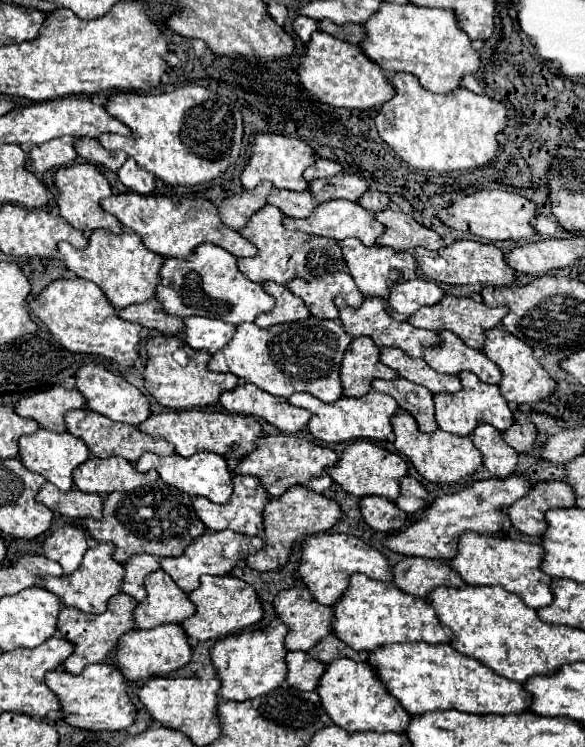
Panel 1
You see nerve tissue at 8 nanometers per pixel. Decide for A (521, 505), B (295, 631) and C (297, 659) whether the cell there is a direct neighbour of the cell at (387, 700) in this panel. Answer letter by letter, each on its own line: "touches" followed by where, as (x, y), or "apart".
A: apart
B: apart
C: touches (320, 677)

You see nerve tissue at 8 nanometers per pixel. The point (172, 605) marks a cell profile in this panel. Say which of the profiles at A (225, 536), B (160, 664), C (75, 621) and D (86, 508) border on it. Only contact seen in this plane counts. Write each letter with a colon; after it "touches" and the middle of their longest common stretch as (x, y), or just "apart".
A: touches (173, 581)
B: touches (158, 625)
C: touches (132, 616)
D: apart

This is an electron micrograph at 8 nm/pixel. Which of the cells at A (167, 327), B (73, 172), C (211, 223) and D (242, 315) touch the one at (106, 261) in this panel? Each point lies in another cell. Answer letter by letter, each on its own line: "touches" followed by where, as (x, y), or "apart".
A: touches (134, 303)
B: touches (108, 230)
C: touches (143, 243)
D: touches (159, 279)

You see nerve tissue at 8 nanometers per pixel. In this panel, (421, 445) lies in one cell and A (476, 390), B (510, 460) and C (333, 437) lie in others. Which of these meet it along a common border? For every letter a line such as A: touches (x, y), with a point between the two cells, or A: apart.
A: touches (453, 433)
B: touches (476, 448)
C: touches (390, 420)

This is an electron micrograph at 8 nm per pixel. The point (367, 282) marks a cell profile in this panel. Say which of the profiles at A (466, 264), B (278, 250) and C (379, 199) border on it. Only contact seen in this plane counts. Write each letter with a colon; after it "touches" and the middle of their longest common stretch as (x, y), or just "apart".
A: touches (414, 259)
B: touches (342, 257)
C: apart

